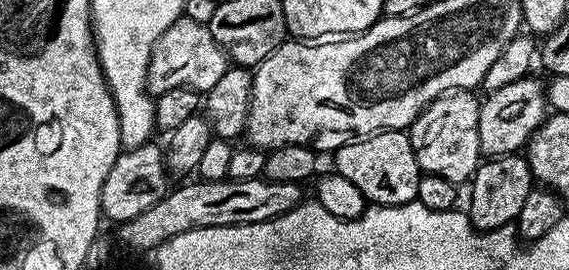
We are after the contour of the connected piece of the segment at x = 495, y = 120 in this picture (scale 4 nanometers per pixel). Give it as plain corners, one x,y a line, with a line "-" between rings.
535,76
513,80
513,84
490,91
486,97
480,101
477,120
477,140
481,140
479,153
483,156
500,158
503,154
522,151
549,114
544,83
538,82

